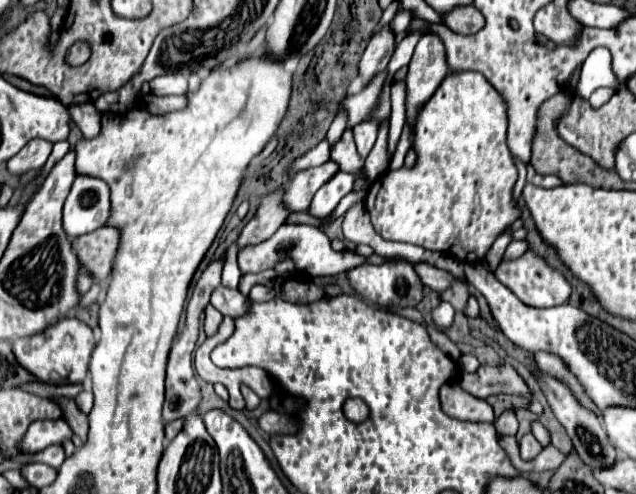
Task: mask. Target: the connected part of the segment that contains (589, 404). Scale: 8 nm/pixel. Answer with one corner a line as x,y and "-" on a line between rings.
534,351
534,359
536,359
538,367
540,367
544,373
548,373
550,377
554,377
554,379
562,381
564,385
568,385
570,391
574,393
574,397
578,399
578,403
580,403
582,407
586,407
586,409
590,409
594,415
602,417
602,411
594,405
594,401
590,401
590,397
586,397
586,391
582,389
580,381
566,369
566,363
564,363
558,355
546,353
546,351

